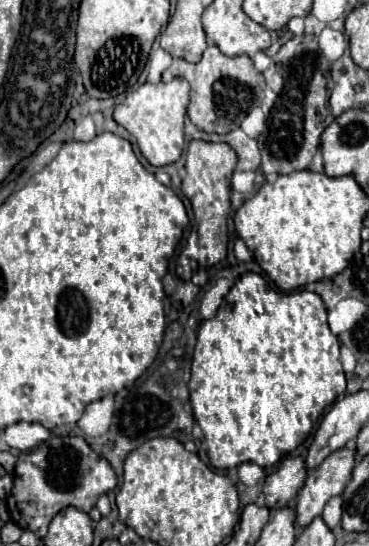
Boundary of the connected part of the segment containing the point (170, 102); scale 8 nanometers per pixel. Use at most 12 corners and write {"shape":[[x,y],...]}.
{"shape":[[144,83],[114,109],[154,167],[184,149],[190,85]]}

